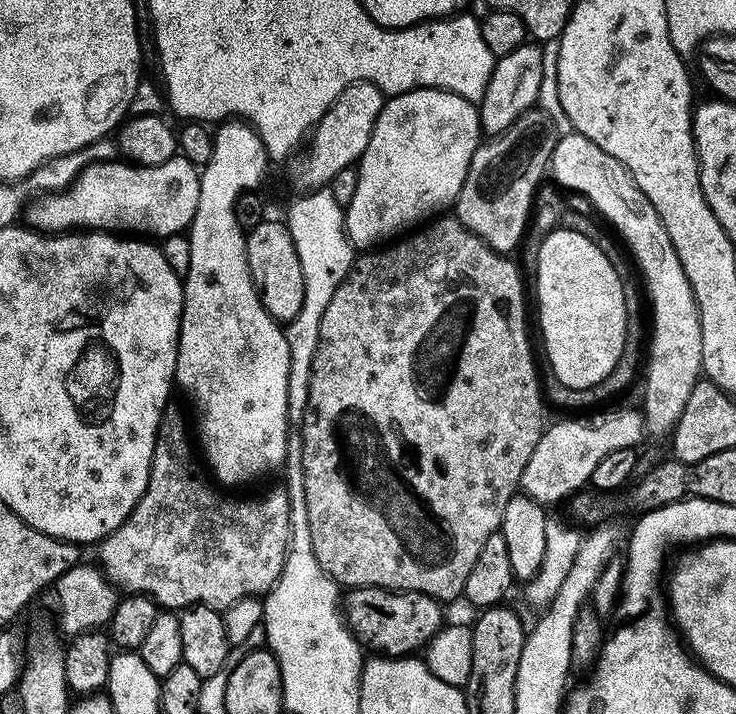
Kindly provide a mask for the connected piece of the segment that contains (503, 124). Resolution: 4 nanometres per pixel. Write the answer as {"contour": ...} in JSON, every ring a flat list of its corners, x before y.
{"contour":[[526,42,522,47,511,51,497,59,492,68,490,82,487,83,486,93,478,102,481,131,487,137,497,136,512,125,524,111,533,107,537,100,546,72,544,56,539,45]]}

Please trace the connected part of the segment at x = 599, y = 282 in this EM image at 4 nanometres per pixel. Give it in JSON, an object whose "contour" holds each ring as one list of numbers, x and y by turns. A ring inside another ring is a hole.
{"contour":[[557,227,540,244,536,252,536,300,540,303,540,332,548,351,551,375,566,386,585,388,594,386,614,370,624,349,628,333,628,311,624,301,624,287,610,258,582,234,569,228]]}

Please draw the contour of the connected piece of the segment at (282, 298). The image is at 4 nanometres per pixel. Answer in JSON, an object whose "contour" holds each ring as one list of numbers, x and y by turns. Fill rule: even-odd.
{"contour":[[265,218,258,226,247,229,246,237,245,252,249,272,262,306,277,322,293,320,298,310,302,310,304,279,302,262,298,262,298,250,294,250,294,242,288,233,287,223,280,221,279,224,272,218]]}

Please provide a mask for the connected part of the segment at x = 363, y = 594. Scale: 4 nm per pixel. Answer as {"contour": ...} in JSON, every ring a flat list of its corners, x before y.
{"contour":[[354,588,343,597,346,623,365,649,388,658,416,654,445,623,441,601,421,592,394,592,386,588]]}

